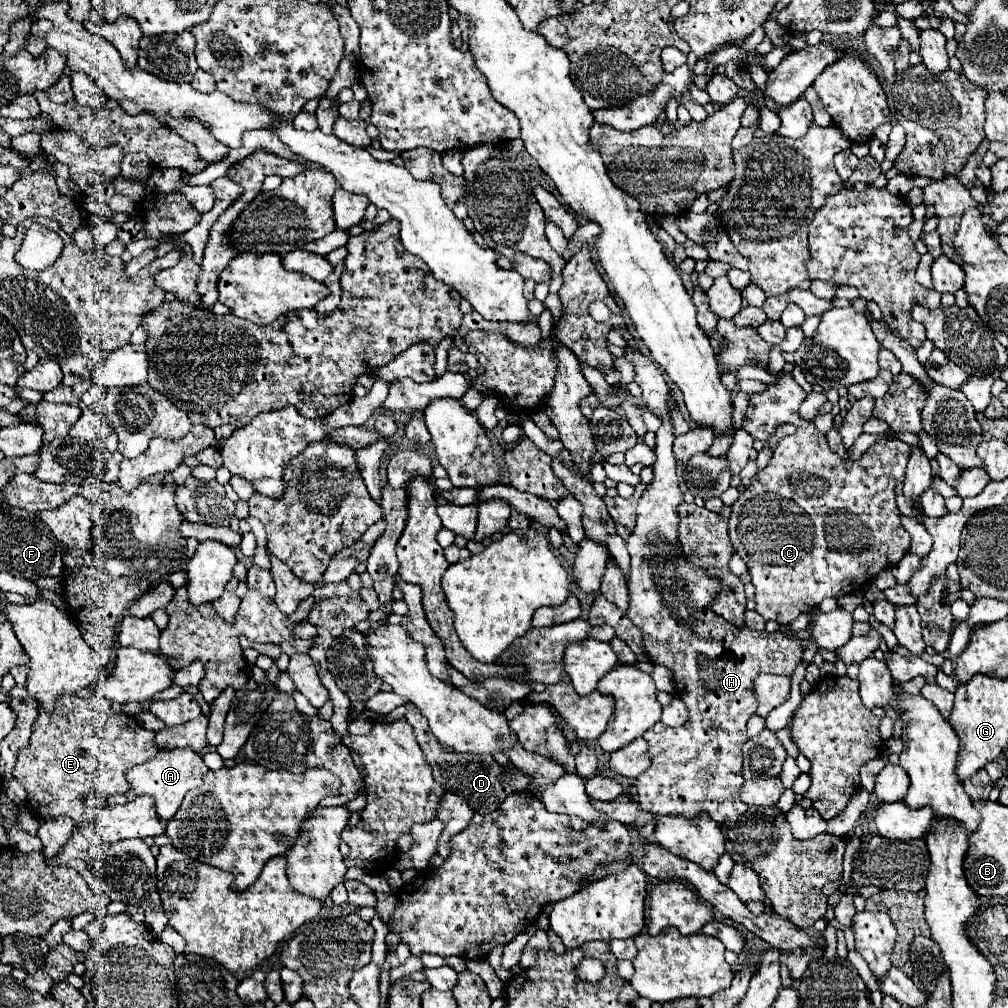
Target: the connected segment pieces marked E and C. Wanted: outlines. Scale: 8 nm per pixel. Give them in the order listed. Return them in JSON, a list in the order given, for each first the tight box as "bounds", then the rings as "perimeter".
[{"bounds":[14,696,158,832],"perimeter":[[[62,696],[62,700],[58,700],[58,708],[54,710],[54,716],[48,716],[46,712],[42,712],[42,708],[38,710],[38,720],[34,722],[34,728],[32,728],[32,736],[30,736],[30,744],[26,748],[22,748],[22,752],[18,752],[18,760],[14,764],[14,778],[18,778],[26,792],[28,792],[28,810],[32,814],[38,814],[40,818],[56,818],[58,814],[68,814],[72,820],[74,820],[75,826],[81,826],[86,822],[93,822],[95,824],[96,832],[98,832],[98,822],[96,822],[96,816],[100,814],[100,810],[104,806],[124,806],[124,805],[108,805],[108,797],[114,796],[114,794],[126,794],[130,790],[130,784],[126,780],[126,770],[130,770],[132,766],[138,766],[138,764],[144,764],[146,760],[150,760],[152,756],[156,756],[158,748],[154,744],[154,732],[146,730],[136,718],[132,716],[126,716],[124,712],[114,712],[110,708],[110,702],[106,698],[78,698],[78,696]]]},{"bounds":[730,372,910,624],"perimeter":[[[778,372],[772,376],[774,382],[766,384],[764,392],[748,396],[742,428],[748,434],[766,434],[764,438],[768,438],[776,432],[776,426],[792,422],[798,432],[780,440],[770,464],[756,474],[756,480],[744,492],[740,492],[740,498],[734,504],[734,518],[736,524],[750,526],[732,526],[730,516],[730,540],[736,554],[750,568],[752,584],[756,586],[756,612],[764,620],[790,624],[798,614],[818,608],[824,598],[860,592],[882,570],[894,568],[902,560],[910,546],[910,534],[900,522],[902,514],[896,506],[894,488],[904,482],[910,446],[900,440],[878,440],[878,452],[866,452],[862,460],[856,462],[842,460],[830,450],[826,436],[822,436],[812,422],[798,416],[798,408],[808,396],[804,388],[790,374]]]}]

